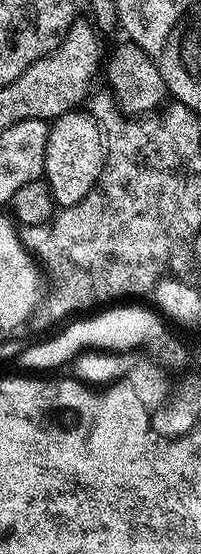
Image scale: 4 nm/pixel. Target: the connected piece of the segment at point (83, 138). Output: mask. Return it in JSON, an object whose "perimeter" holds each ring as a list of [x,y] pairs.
{"perimeter":[[[77,109],[69,111],[67,115],[61,115],[59,119],[51,124],[48,132],[48,144],[44,154],[44,175],[52,197],[60,207],[69,207],[86,193],[98,181],[100,171],[104,168],[105,140],[102,138],[101,128],[97,120],[91,114]]]}

